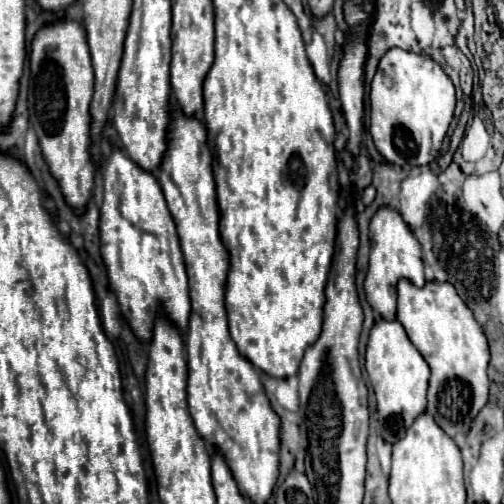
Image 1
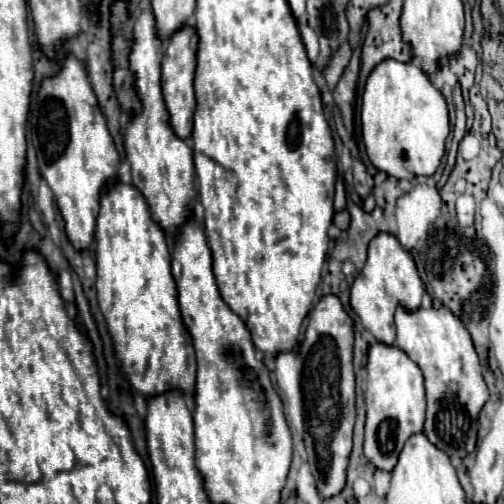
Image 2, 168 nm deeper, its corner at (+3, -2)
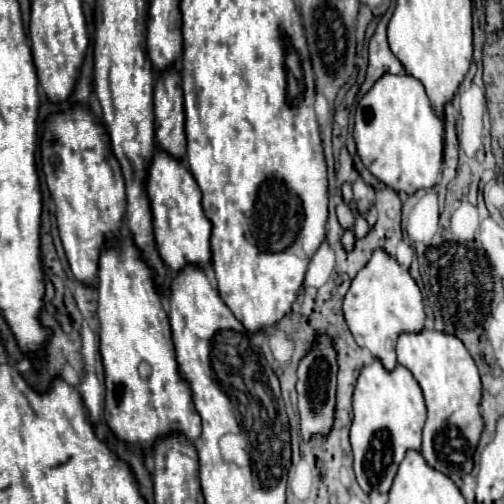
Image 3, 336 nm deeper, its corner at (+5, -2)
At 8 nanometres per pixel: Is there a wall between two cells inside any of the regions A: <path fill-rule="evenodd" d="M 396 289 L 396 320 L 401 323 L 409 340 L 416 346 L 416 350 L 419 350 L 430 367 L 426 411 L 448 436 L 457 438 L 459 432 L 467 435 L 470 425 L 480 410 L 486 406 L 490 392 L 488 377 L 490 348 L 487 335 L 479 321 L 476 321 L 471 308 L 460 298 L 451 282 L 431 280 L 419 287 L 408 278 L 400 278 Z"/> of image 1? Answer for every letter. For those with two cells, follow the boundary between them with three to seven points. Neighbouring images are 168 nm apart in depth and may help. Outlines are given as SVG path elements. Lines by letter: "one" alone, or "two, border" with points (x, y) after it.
A: one

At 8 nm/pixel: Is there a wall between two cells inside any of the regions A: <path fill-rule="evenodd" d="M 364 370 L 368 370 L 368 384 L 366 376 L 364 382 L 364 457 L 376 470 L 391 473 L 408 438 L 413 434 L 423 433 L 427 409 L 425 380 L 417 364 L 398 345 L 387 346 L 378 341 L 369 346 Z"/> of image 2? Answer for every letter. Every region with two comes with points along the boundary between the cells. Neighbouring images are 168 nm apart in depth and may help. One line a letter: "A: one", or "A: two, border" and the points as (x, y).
A: one

